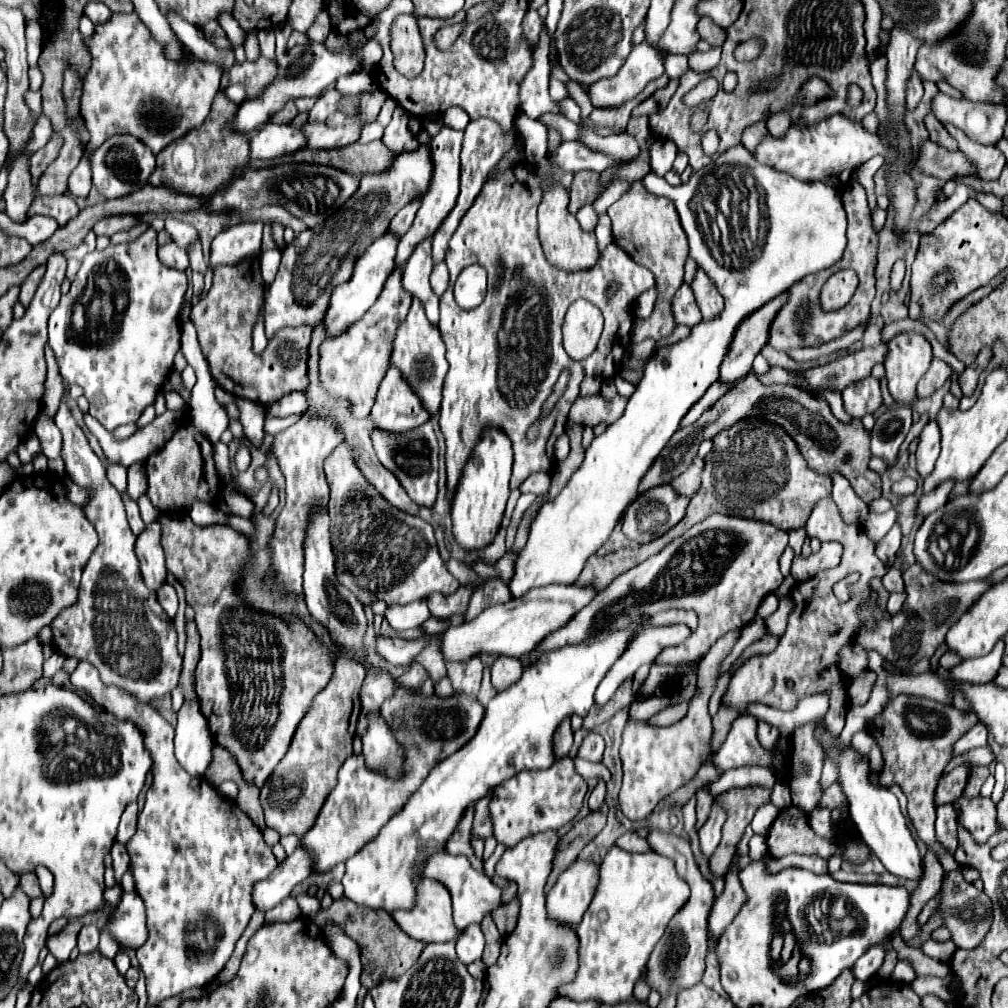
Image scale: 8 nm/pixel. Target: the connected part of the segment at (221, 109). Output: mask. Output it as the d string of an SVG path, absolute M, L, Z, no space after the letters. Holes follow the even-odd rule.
M216 95L210 109L210 121L206 121L200 129L198 127L192 129L182 139L170 143L170 147L162 149L158 153L156 171L150 175L148 183L152 183L154 187L164 185L184 195L202 195L202 193L212 193L214 187L222 185L222 181L230 181L234 171L250 161L248 139L238 133L232 135L226 129L228 119L236 113L236 109L238 107L232 101L228 101L224 95ZM206 151L216 151L216 159L214 153L206 153Z

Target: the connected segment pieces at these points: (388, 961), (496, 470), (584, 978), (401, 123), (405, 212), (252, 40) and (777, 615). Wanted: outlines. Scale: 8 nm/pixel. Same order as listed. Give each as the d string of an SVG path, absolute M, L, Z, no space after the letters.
M342 897L334 901L334 909L338 915L338 923L344 925L346 933L360 945L362 951L362 985L370 991L374 985L378 985L382 979L394 979L398 975L404 975L418 959L418 955L424 949L424 943L418 939L410 939L392 919L390 913L382 909L370 909L360 907L352 903L350 899Z
M484 429L480 443L476 445L464 473L460 485L454 495L452 503L452 533L456 543L466 551L480 551L486 549L492 539L496 537L504 507L508 501L508 481L512 471L512 445L504 431L500 429Z
M614 845L606 853L606 867L598 867L598 885L594 899L584 913L582 923L576 929L578 935L578 971L574 981L558 987L558 995L572 1001L598 1001L600 1005L618 1005L632 999L632 991L640 975L644 973L646 961L662 937L668 921L688 901L690 889L684 879L678 877L674 863L658 853L630 853Z
M396 107L392 121L384 129L382 141L388 147L392 147L392 151L396 151L396 149L404 151L404 149L416 149L418 147L418 139L412 137L412 133L408 131L408 111L402 111L402 107Z
M420 199L408 203L408 205L402 207L402 209L394 215L394 219L390 221L388 231L394 233L394 235L398 235L398 239L410 229L410 225L412 225L412 221L414 221L414 215L416 215L416 211L418 211L418 203L420 203Z
M248 35L244 49L246 49L246 57L248 57L248 61L256 61L256 59L258 59L258 55L260 55L258 37L256 37L256 35Z
M786 595L779 599L779 606L777 610L765 619L767 635L772 635L780 638L787 627L787 619L793 608L793 602L791 604L790 595Z

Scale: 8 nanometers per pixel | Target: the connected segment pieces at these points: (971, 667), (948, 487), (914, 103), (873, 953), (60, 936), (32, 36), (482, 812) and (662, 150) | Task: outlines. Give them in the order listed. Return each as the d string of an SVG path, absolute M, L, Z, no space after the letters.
M1000 639L988 655L978 657L978 659L966 659L966 661L958 663L956 667L952 667L948 673L954 679L964 679L970 683L988 683L996 677L996 673L1000 669L1002 651L1004 651L1004 641Z
M942 483L934 491L930 491L928 495L922 495L920 501L918 501L918 507L916 507L916 515L926 517L926 515L934 513L936 509L940 509L946 503L948 493L952 491L952 487L954 487L954 483Z
M916 71L912 73L912 77L914 77L914 79L908 83L908 101L906 101L906 109L908 109L908 111L914 111L914 109L918 107L918 103L920 103L920 99L922 99L922 95L924 95L922 79L918 79Z
M878 945L878 947L870 947L870 949L856 961L856 965L852 967L854 979L856 979L856 981L870 981L870 979L876 975L878 967L882 965L884 955L886 955L886 949L884 949L884 947L880 947L880 945Z
M68 921L68 925L62 931L54 933L54 935L48 935L46 947L58 959L58 963L68 961L70 951L76 947L76 935L78 935L80 929L82 929L80 921Z
M38 21L26 25L26 41L28 41L28 63L36 65L42 49L42 27Z
M484 797L474 807L474 827L472 827L472 835L478 835L482 839L486 839L486 837L492 835L490 811L486 811L488 805L490 805L490 797Z
M656 139L656 143L650 147L650 167L656 175L664 177L672 169L672 161L678 153L678 147L670 143L668 139Z

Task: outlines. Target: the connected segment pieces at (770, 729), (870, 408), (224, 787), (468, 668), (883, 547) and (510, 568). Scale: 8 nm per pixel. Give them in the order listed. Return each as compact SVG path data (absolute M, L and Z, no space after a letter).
M758 721L758 741L768 747L768 749L774 749L776 743L780 739L780 731L774 727L774 725L768 725L764 721Z
M866 377L862 381L850 383L842 391L842 401L844 401L844 411L852 417L864 417L866 413L874 413L882 405L878 379Z
M225 781L218 787L218 793L225 799L234 801L238 794L238 786L233 781Z
M472 657L466 663L446 663L448 679L454 687L454 691L464 691L472 695L474 699L480 693L480 681L482 681L482 661L480 657Z
M894 525L878 543L876 543L876 555L882 563L886 563L886 567L894 565L896 559L896 551L900 547L900 539L902 539L902 531L898 525Z
M508 551L508 553L496 563L496 567L494 567L494 575L500 575L506 585L510 583L510 575L514 573L514 559L516 559L516 557L518 557L518 553Z

